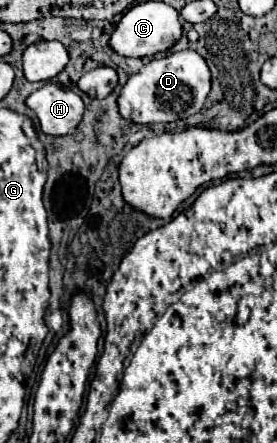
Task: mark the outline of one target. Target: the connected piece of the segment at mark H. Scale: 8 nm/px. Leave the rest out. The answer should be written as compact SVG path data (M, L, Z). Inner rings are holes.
M47 83L27 97L27 105L39 117L41 129L47 135L69 135L77 129L83 117L83 101L71 89L57 83Z

